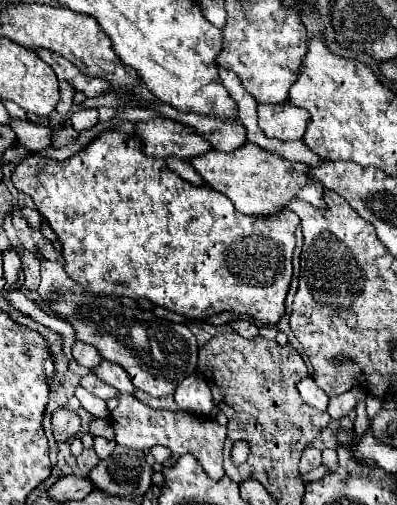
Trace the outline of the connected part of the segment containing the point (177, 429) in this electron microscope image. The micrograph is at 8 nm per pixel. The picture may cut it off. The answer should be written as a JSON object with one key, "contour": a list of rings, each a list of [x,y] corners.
{"contour":[[[119,396],[117,408],[111,412],[115,442],[127,448],[137,448],[141,452],[149,452],[153,446],[161,444],[171,450],[173,458],[181,454],[191,454],[203,466],[209,478],[219,480],[223,476],[223,442],[227,438],[227,428],[219,426],[211,418],[197,418],[183,412],[169,410],[153,410],[139,402],[135,396]]]}

